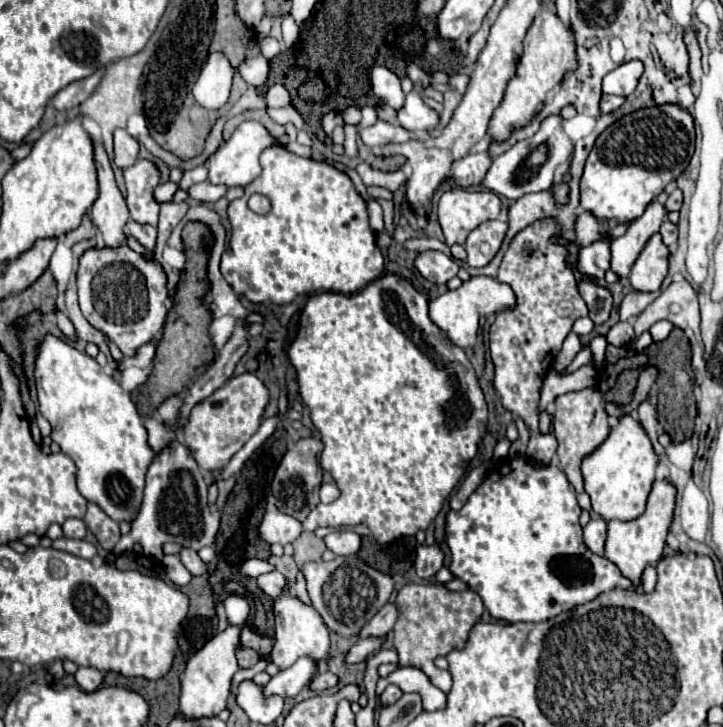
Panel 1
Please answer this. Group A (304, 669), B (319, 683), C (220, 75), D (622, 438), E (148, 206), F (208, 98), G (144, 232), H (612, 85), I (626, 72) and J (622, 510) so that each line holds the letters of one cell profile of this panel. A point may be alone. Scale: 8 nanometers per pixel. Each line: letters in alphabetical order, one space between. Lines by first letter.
A
B
C F
D J
E
G
H I

